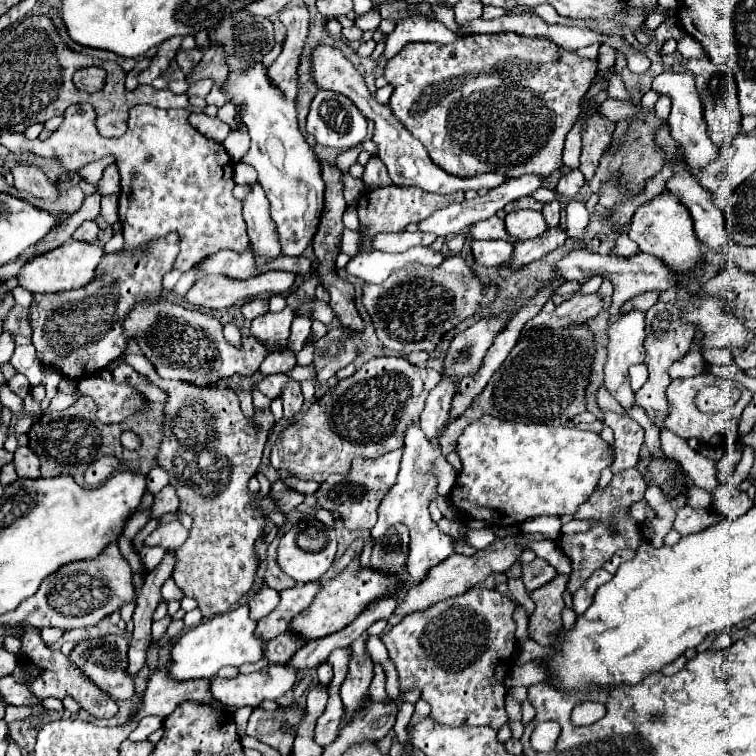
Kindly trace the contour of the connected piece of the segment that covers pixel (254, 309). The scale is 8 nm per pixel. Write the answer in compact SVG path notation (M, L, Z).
M251 299L249 303L243 305L243 317L245 319L255 319L259 315L265 315L269 311L269 301L267 299Z

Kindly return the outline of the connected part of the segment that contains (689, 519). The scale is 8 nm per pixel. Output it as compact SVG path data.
M681 507L675 513L675 521L673 521L673 529L679 531L683 537L691 535L691 533L699 533L707 527L711 527L717 521L715 509L707 507L707 509L691 509L691 507Z

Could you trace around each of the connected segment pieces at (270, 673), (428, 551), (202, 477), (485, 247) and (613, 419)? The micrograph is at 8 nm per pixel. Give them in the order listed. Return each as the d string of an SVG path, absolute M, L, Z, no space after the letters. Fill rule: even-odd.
M267 665L261 671L249 675L239 673L231 679L211 677L209 691L215 701L227 707L259 707L265 699L277 701L293 689L297 683L295 673L297 671L287 665Z
M409 423L407 425L407 429L405 429L405 449L403 451L405 453L403 453L403 461L401 461L401 471L397 475L397 483L395 483L395 487L391 487L391 491L387 493L383 503L379 505L377 510L378 520L370 533L374 538L385 535L385 531L394 524L394 521L401 521L409 527L411 543L409 543L407 569L409 569L409 575L411 575L413 583L419 583L431 567L439 565L443 559L447 559L449 555L455 553L455 549L453 549L455 539L437 529L437 523L433 523L431 517L429 517L427 503L436 501L442 515L449 520L463 519L457 513L457 508L451 505L448 497L435 493L437 480L433 471L431 471L431 461L435 461L441 453L439 453L439 445L431 445L427 441L427 437L421 433L419 423ZM411 571L415 571L415 573L411 573Z
M123 355L117 363L127 361L133 369L143 375L151 385L167 393L165 419L163 419L163 441L157 453L157 465L169 473L169 483L177 489L181 511L193 517L193 529L189 539L175 551L177 565L173 569L173 579L185 597L197 601L203 619L211 619L223 611L229 611L243 595L251 591L253 575L257 569L257 557L253 553L255 541L261 537L263 519L261 511L277 511L271 499L261 499L251 505L253 497L247 491L249 474L256 474L267 441L267 433L275 419L269 409L255 409L255 415L247 419L241 411L239 397L229 389L215 387L195 387L195 383L179 383L177 379L159 379L155 367L151 367L145 355Z
M471 241L473 247L473 255L477 265L485 265L485 267L497 267L499 263L507 263L507 259L511 259L511 249L513 243L507 241Z
M601 409L601 413L603 413L603 421L615 431L613 473L635 467L643 445L643 427L637 421L633 421L629 415L621 415L609 409Z

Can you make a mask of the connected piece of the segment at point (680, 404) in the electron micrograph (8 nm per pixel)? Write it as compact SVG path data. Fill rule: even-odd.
M705 371L705 373L699 373L695 377L687 377L687 379L675 379L669 383L667 387L667 401L670 403L670 413L665 421L667 429L679 435L679 437L686 440L690 438L697 438L703 443L713 443L713 437L718 435L718 446L723 447L726 444L726 439L732 436L737 436L738 420L730 413L703 413L695 407L693 399L697 395L697 391L705 385L719 385L721 379L715 377L713 373ZM729 423L729 425L727 425Z

